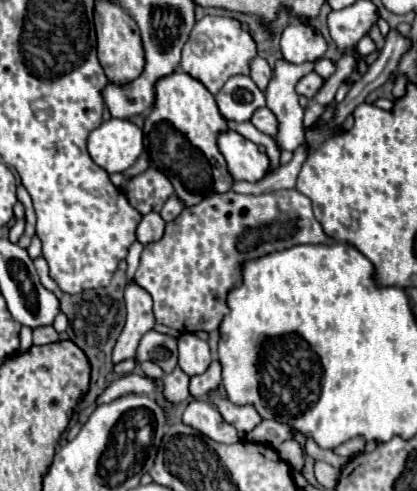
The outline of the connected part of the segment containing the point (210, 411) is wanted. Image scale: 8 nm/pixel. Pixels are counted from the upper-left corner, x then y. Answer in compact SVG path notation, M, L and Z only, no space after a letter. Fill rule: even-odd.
M190 401L182 419L186 425L194 427L196 431L204 433L206 437L218 443L236 443L244 439L244 433L236 431L230 423L226 423L218 409L206 401Z

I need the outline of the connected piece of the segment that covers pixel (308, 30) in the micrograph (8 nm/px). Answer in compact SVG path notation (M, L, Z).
M304 23L288 25L280 39L282 57L294 65L314 63L326 51L326 41L318 29Z

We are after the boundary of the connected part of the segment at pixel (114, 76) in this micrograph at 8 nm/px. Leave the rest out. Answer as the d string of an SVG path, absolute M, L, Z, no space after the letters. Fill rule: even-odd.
M96 1L94 5L94 27L98 39L98 59L104 67L104 73L114 83L128 83L136 79L144 69L144 51L138 33L138 25L132 17L112 1Z

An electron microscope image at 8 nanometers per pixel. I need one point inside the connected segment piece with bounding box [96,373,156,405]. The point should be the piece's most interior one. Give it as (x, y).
(132, 383)

